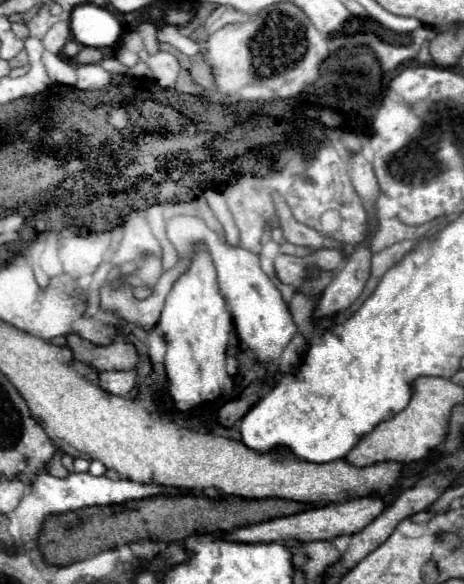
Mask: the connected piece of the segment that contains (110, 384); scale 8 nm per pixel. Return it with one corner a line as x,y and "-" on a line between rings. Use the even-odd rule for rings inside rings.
104,372
98,380
106,392
116,396
126,396
132,390
132,372

